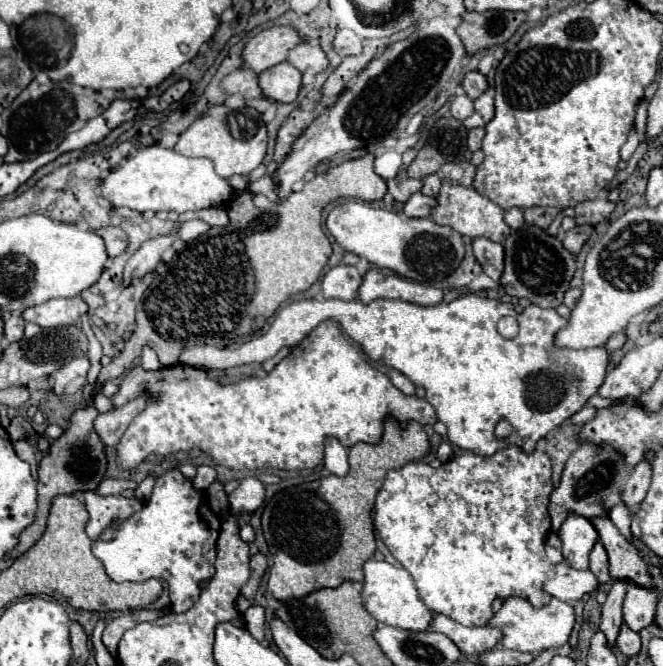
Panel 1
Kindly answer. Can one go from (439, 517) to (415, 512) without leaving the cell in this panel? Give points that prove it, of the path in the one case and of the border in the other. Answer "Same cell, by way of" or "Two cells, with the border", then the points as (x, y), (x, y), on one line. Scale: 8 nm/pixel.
Same cell, by way of (417, 513)

